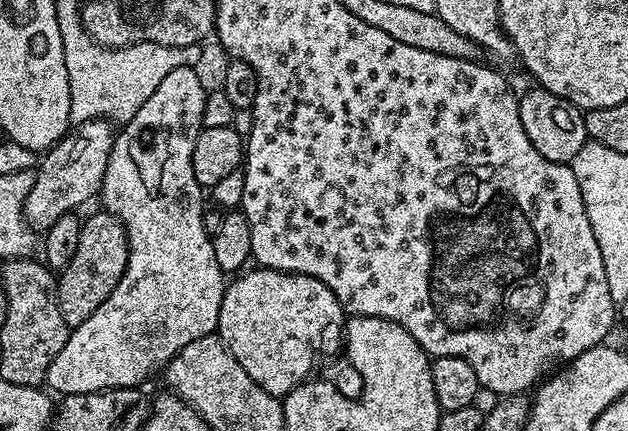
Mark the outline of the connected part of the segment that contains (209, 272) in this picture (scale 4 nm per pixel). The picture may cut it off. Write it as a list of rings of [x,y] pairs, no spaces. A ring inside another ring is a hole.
[[[178,67],[178,71],[170,71],[170,75],[166,75],[166,79],[162,79],[162,83],[158,83],[154,95],[150,95],[150,99],[146,99],[146,103],[142,103],[142,107],[138,107],[138,111],[129,121],[123,122],[121,129],[124,130],[121,133],[119,130],[115,134],[110,151],[110,163],[106,163],[106,175],[100,184],[98,201],[104,204],[101,206],[107,212],[113,213],[124,224],[124,230],[128,236],[126,271],[122,275],[122,279],[118,279],[118,287],[114,287],[114,291],[110,291],[110,295],[102,303],[102,307],[98,307],[98,311],[94,311],[94,315],[90,315],[90,319],[86,319],[80,325],[75,326],[66,339],[66,347],[62,347],[62,351],[58,351],[58,355],[54,355],[54,363],[50,363],[46,382],[47,388],[53,394],[97,393],[103,389],[134,389],[143,386],[143,381],[147,377],[154,376],[159,369],[161,372],[172,358],[178,356],[182,347],[194,343],[194,339],[210,337],[217,332],[216,324],[224,298],[226,275],[218,267],[218,259],[214,259],[211,237],[208,237],[206,231],[203,230],[206,193],[194,175],[194,163],[192,162],[196,140],[202,128],[202,111],[204,110],[204,98],[206,96],[204,81],[196,72],[197,70],[193,67]]]

